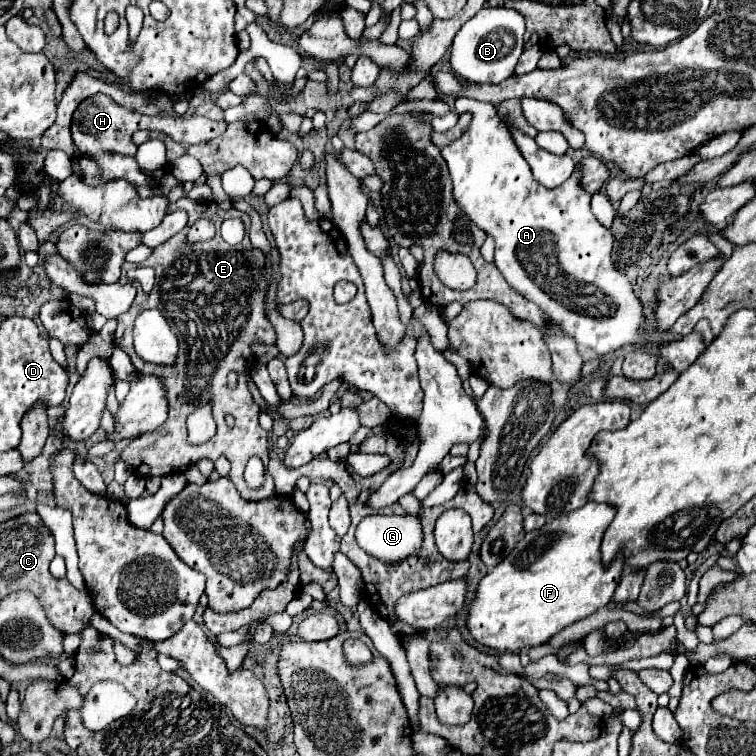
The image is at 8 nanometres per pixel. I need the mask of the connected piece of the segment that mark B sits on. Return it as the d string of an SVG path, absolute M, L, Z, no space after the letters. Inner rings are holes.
M481 8L461 26L451 44L451 70L455 76L473 84L499 84L507 80L515 72L515 64L523 52L523 32L525 20L519 12L511 12L507 8Z

